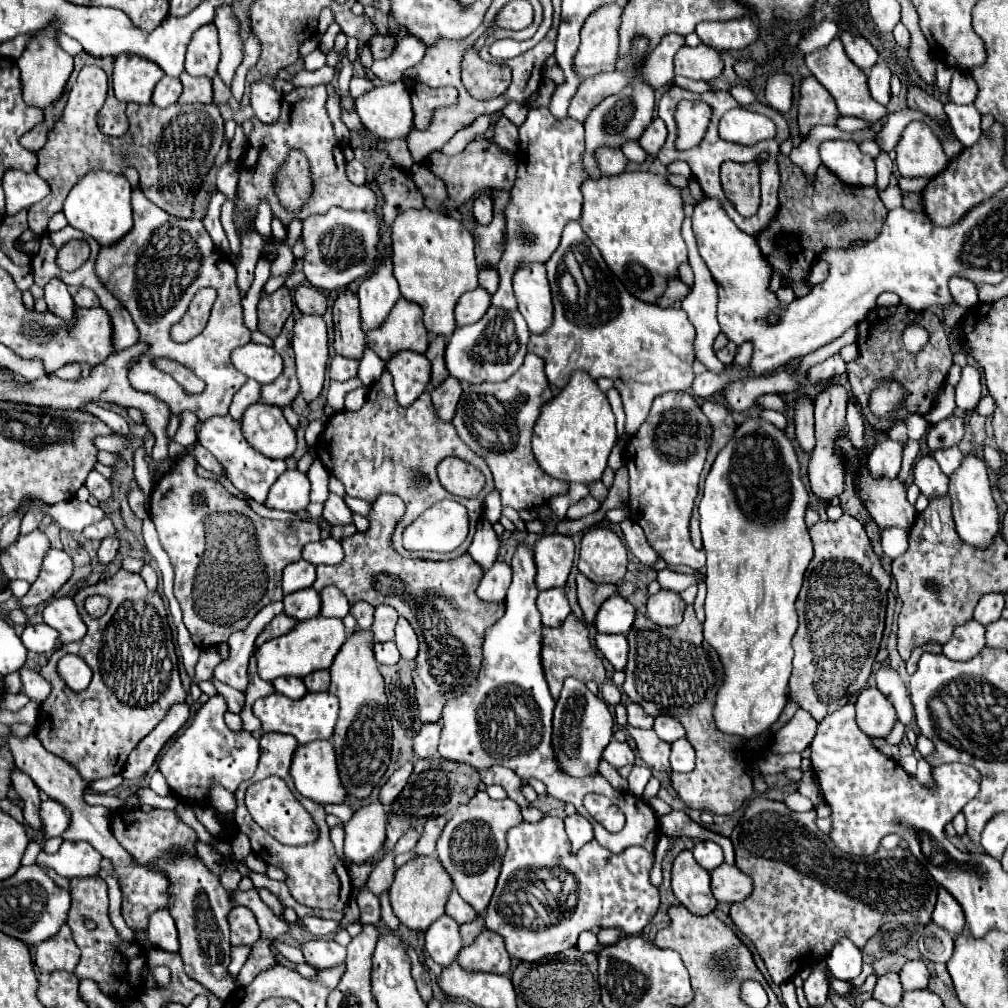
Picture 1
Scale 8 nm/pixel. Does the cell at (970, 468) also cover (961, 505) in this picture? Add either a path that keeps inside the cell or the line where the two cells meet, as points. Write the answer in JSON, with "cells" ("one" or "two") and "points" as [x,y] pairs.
{"cells":"one","points":[[968,499]]}

